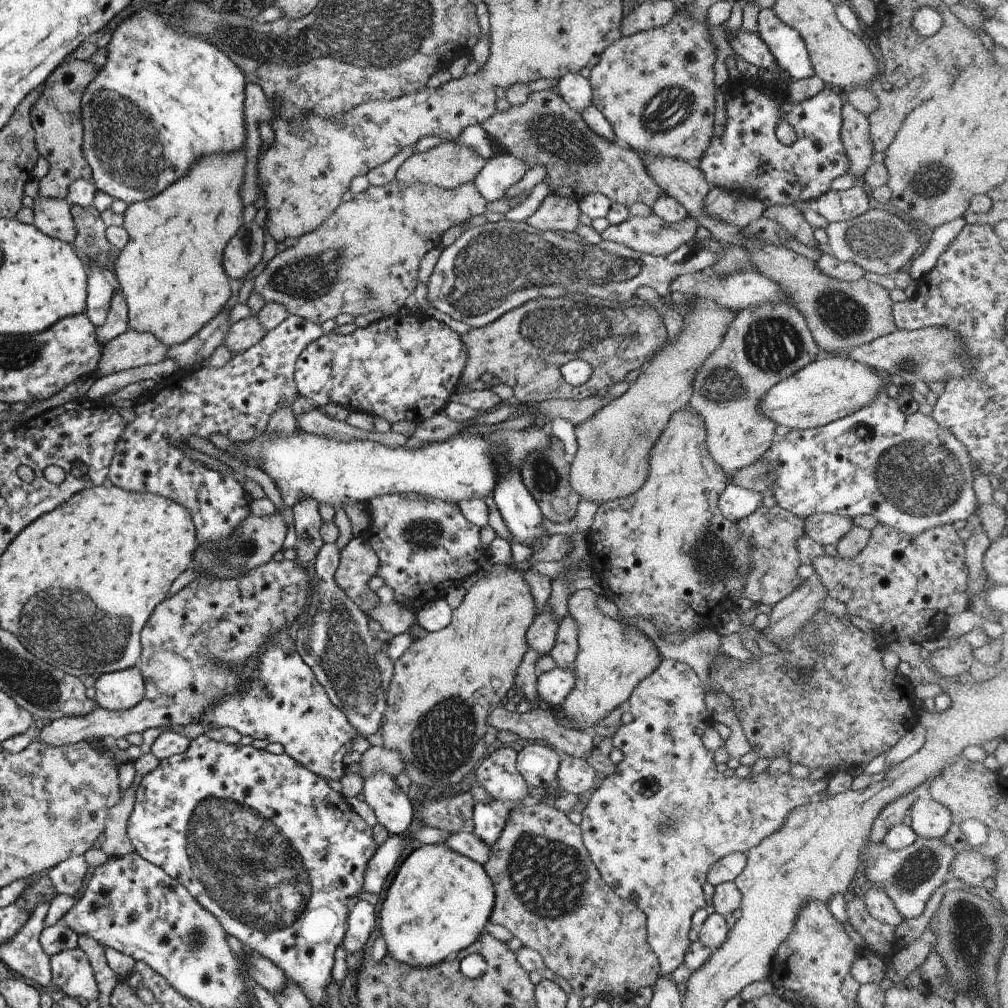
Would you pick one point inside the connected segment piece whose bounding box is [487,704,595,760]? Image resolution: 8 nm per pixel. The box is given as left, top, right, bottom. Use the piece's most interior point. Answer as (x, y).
(538, 724)

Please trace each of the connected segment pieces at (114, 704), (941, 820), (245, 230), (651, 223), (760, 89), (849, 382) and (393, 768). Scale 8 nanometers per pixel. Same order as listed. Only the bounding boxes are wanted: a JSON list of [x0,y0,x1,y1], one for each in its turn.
[[94,667,144,712],[909,798,951,839],[222,221,267,280],[600,214,699,257],[696,76,849,207],[757,356,888,428],[358,747,403,778]]

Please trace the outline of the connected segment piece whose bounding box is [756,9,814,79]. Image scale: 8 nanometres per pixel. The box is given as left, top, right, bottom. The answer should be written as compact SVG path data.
M772 9L760 10L756 21L756 34L765 43L781 71L796 79L814 74L805 43L795 29L783 24Z

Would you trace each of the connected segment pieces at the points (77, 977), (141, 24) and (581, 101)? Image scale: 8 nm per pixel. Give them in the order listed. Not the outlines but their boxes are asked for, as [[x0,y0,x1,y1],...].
[[49,948,98,1000],[81,6,245,204],[558,73,593,112]]

